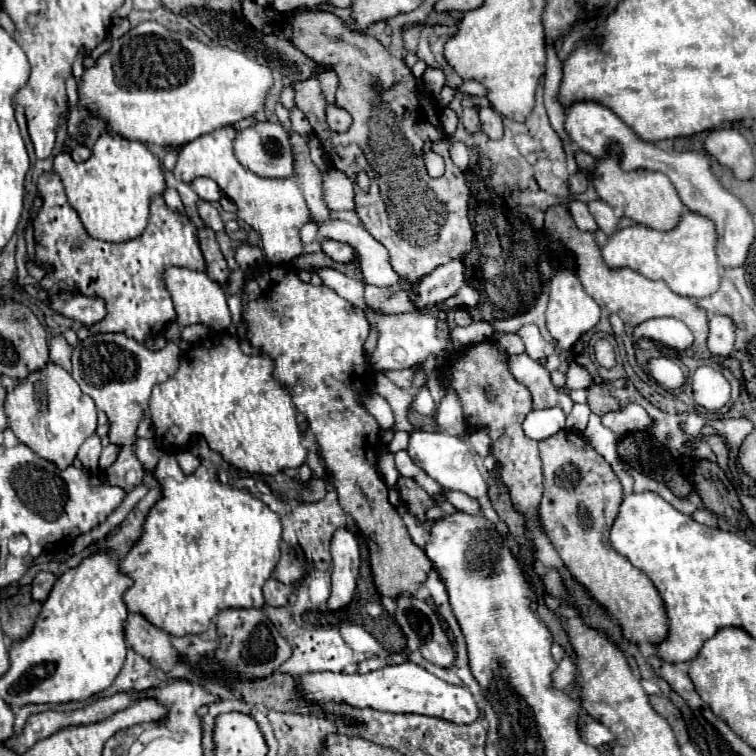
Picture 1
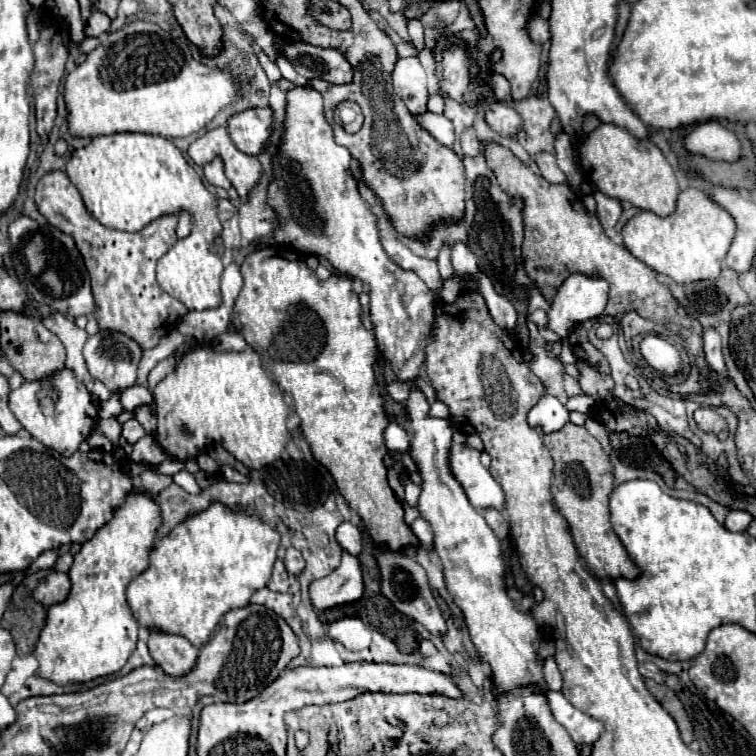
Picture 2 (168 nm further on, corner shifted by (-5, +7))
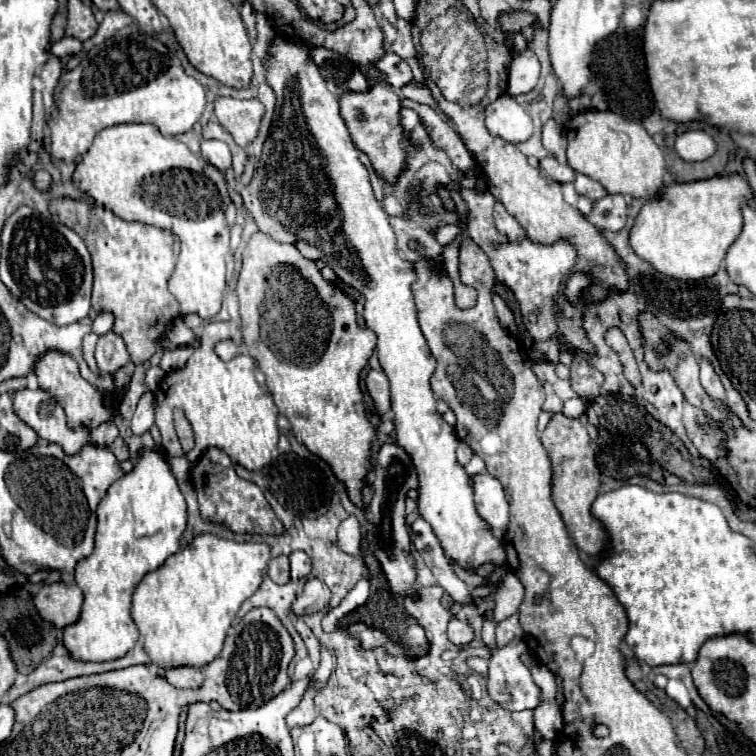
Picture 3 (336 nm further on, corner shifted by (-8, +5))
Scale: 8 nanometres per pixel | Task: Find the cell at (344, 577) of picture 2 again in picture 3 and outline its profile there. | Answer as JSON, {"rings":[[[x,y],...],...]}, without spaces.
{"rings":[[[308,579],[304,585],[304,591],[292,601],[292,613],[302,617],[316,611],[324,611],[330,601],[330,591],[324,583],[318,579]]]}

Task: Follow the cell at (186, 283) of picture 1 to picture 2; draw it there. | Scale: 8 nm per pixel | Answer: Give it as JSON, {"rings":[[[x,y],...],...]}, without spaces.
{"rings":[[[115,133],[115,135],[97,135],[93,141],[81,149],[75,149],[65,165],[69,181],[77,187],[77,191],[83,197],[83,203],[87,211],[105,227],[135,233],[141,231],[149,221],[167,215],[167,213],[179,213],[183,209],[189,209],[191,213],[191,235],[179,239],[175,245],[157,263],[157,281],[163,291],[167,291],[171,297],[179,299],[187,309],[203,311],[203,309],[215,309],[221,305],[221,273],[223,263],[221,259],[211,253],[211,245],[215,237],[221,233],[221,223],[217,219],[217,197],[213,197],[195,173],[195,169],[187,163],[187,159],[181,155],[181,151],[165,137],[159,135],[145,135],[145,133]]]}

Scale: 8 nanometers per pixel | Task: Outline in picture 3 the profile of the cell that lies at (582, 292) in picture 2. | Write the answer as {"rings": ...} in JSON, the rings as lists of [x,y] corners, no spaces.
{"rings":[[[574,273],[574,275],[570,277],[570,281],[566,283],[566,289],[564,289],[566,297],[568,297],[570,301],[580,299],[580,297],[582,297],[582,293],[584,293],[584,289],[586,289],[592,281],[594,281],[594,279],[592,279],[590,275],[584,275],[584,273]]]}

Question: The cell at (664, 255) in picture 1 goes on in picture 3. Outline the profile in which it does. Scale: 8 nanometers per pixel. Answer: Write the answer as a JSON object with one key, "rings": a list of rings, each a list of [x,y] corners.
{"rings":[[[714,175],[704,181],[690,181],[690,183],[672,183],[666,185],[660,195],[650,199],[636,215],[634,227],[630,231],[630,245],[632,249],[652,263],[652,267],[664,275],[672,275],[674,279],[706,279],[712,277],[718,269],[722,259],[726,257],[728,247],[738,239],[742,231],[742,205],[754,199],[754,191],[748,181],[738,175]]]}

